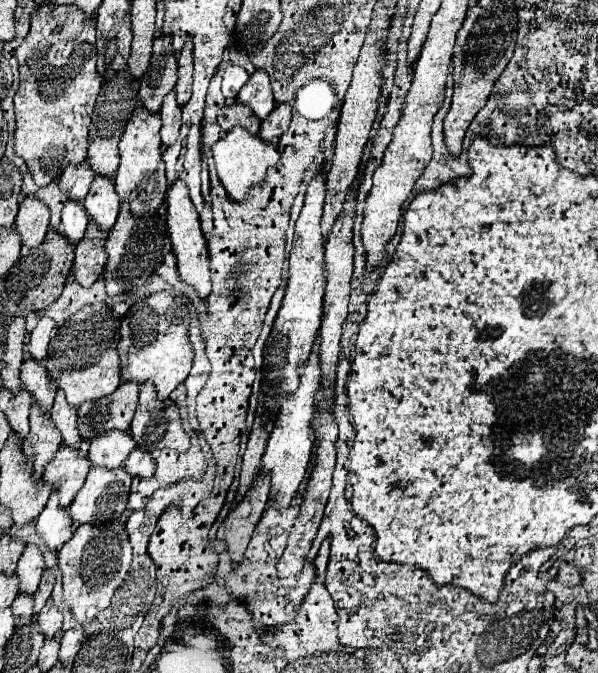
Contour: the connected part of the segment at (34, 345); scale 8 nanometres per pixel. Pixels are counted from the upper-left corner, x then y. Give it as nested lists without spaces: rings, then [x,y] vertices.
[[[43,316],[35,330],[31,332],[29,336],[29,352],[31,356],[35,358],[35,362],[43,362],[45,356],[47,356],[47,346],[49,346],[49,340],[51,340],[51,332],[55,328],[55,322],[49,318],[49,316]]]

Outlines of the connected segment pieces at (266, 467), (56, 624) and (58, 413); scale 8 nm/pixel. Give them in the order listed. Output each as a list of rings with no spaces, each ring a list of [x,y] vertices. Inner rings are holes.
[[[317,338],[315,346],[309,354],[309,358],[301,364],[301,386],[295,390],[293,398],[285,398],[281,404],[279,418],[275,422],[275,428],[271,432],[271,438],[267,442],[263,460],[261,460],[261,472],[271,476],[271,500],[279,502],[279,510],[283,512],[293,494],[297,492],[301,480],[305,478],[309,460],[311,460],[311,448],[313,448],[313,414],[317,412],[317,402],[315,402],[315,392],[317,386],[321,386],[321,364],[317,358]]]
[[[49,598],[47,604],[43,606],[43,610],[39,612],[39,628],[41,628],[41,632],[43,632],[47,638],[51,638],[51,636],[55,636],[57,632],[61,632],[61,626],[63,626],[63,612],[61,612],[61,608],[57,608],[57,606],[53,604],[53,600]]]
[[[57,390],[55,404],[51,408],[51,418],[57,424],[57,428],[61,430],[65,446],[79,448],[81,436],[77,430],[77,408],[69,406],[69,402],[65,402],[65,394],[61,394],[61,390]]]

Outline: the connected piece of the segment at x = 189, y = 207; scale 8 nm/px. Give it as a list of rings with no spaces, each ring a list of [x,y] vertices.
[[[175,180],[167,192],[167,226],[169,226],[173,252],[177,256],[177,266],[183,282],[193,286],[201,298],[207,298],[207,294],[211,292],[211,256],[209,256],[207,240],[201,232],[199,214],[191,202],[189,188],[183,180]]]

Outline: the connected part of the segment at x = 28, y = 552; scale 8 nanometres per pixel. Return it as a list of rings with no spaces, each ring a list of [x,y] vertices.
[[[27,544],[25,552],[23,552],[21,560],[19,560],[19,566],[17,566],[21,592],[25,590],[25,592],[33,594],[37,590],[37,586],[41,582],[43,568],[45,568],[45,560],[43,560],[41,550],[35,544]]]

